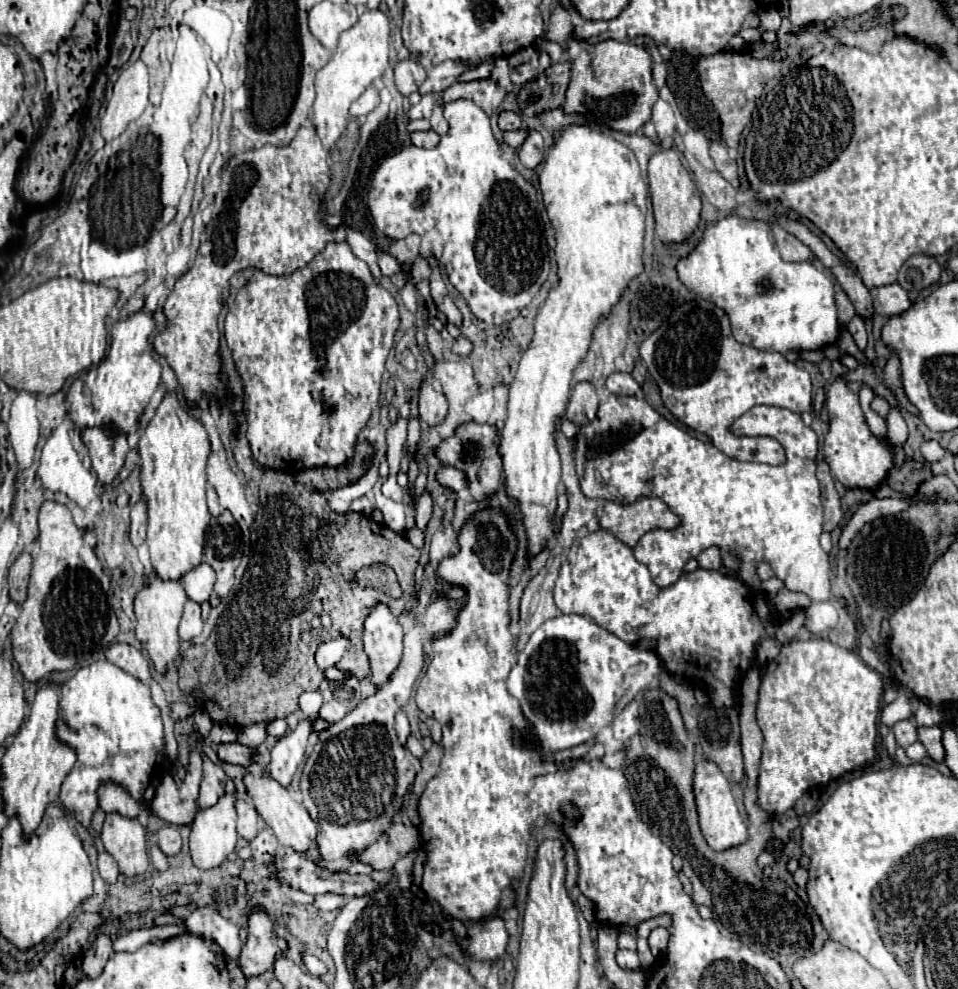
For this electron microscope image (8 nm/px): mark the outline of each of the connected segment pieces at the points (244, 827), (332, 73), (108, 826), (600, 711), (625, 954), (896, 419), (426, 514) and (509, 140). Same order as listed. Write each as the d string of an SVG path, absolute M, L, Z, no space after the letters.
M237 799L235 803L235 809L237 809L237 833L251 841L257 833L259 833L259 815L255 811L255 807L251 803L247 803L245 799Z
M365 11L359 21L343 31L339 37L339 47L333 53L331 61L317 71L315 89L317 99L311 111L311 123L323 141L325 149L335 149L337 139L345 131L349 123L349 107L351 103L375 81L383 75L389 65L389 19L383 11Z
M107 813L101 841L105 849L117 859L119 869L125 877L135 877L147 871L149 855L145 843L145 829L135 817Z
M559 615L545 621L519 651L519 661L509 673L507 687L509 693L519 699L521 709L531 723L531 733L535 737L533 743L545 753L555 753L595 739L597 733L607 727L637 693L647 689L661 671L663 663L653 651L625 643L581 615Z
M617 951L617 963L625 971L639 971L641 963L635 951Z
M891 409L889 415L887 415L887 427L889 427L889 433L887 433L887 439L893 447L901 447L907 439L907 425L905 425L905 419L901 415L901 409Z
M421 495L417 505L415 505L415 525L423 531L427 527L427 521L431 519L433 513L433 505L431 505L431 497L429 495Z
M523 129L523 131L505 131L503 133L503 141L513 149L519 149L521 143L525 141L525 137L527 137L527 129Z

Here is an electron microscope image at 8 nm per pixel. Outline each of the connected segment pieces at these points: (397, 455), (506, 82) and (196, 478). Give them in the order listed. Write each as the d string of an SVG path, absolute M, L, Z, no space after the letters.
M397 419L387 429L387 461L389 461L389 475L395 477L399 473L403 445L407 441L407 419Z
M505 57L495 59L495 71L493 71L491 79L497 81L503 89L507 89L507 93L511 93L514 90L514 85L509 79L509 67L507 67L507 59Z
M177 393L163 397L161 405L149 419L139 439L141 457L141 487L147 499L147 545L151 551L151 565L161 579L181 579L187 571L201 563L205 529L211 515L207 511L207 459L211 455L209 435L199 419L181 407Z

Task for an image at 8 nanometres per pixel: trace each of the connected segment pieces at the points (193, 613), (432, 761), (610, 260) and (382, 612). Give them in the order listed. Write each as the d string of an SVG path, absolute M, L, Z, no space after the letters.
M193 601L185 603L185 611L179 623L179 639L181 641L191 641L197 637L203 629L203 619L201 619L201 607Z
M433 745L423 757L421 757L421 771L417 773L415 777L415 783L413 783L413 791L415 795L421 795L427 781L435 777L435 773L439 771L439 763L441 763L441 745Z
M577 123L567 125L555 137L555 143L545 155L543 169L539 173L543 203L557 239L555 255L559 267L559 285L551 289L535 319L533 343L523 355L515 381L509 387L509 415L505 427L501 429L499 447L499 453L503 457L505 487L507 493L515 497L521 505L531 555L537 555L545 545L553 543L553 517L557 509L557 485L561 477L561 463L553 433L561 417L565 415L573 369L583 361L597 321L617 303L621 291L629 285L629 281L643 271L641 253L645 233L647 185L641 177L635 153L627 145L613 139L611 131L613 130L610 130L610 135L603 135L598 128L591 129Z
M385 603L371 607L365 617L363 649L371 663L371 681L383 685L399 665L403 649L403 627Z

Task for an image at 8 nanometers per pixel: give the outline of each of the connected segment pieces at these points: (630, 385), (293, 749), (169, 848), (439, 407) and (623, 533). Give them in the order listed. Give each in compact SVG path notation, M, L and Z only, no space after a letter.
M611 373L607 377L607 389L615 395L635 395L639 391L639 383L631 377L631 373Z
M303 719L291 733L283 735L277 741L277 745L271 749L269 775L277 779L283 787L289 787L299 763L305 757L305 745L311 729L313 729L313 723L309 719Z
M163 825L157 831L157 845L165 855L177 855L181 851L181 835L173 825Z
M421 381L419 385L419 417L427 425L437 425L447 415L447 399L443 393L435 391L429 381Z
M641 497L633 505L617 505L607 501L599 515L599 527L617 535L627 547L635 547L637 541L651 529L673 529L679 525L679 517L659 497Z

